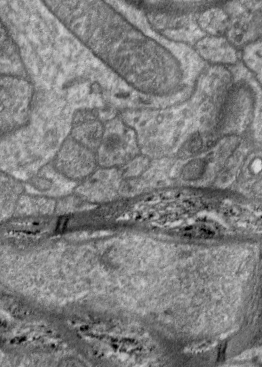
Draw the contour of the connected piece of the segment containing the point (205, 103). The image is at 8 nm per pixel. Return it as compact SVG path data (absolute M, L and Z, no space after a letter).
M212 64L198 76L194 91L186 101L162 109L126 109L118 116L132 128L137 137L140 154L150 160L175 157L182 145L193 135L215 135L215 126L223 100L232 88L232 78L226 65Z

